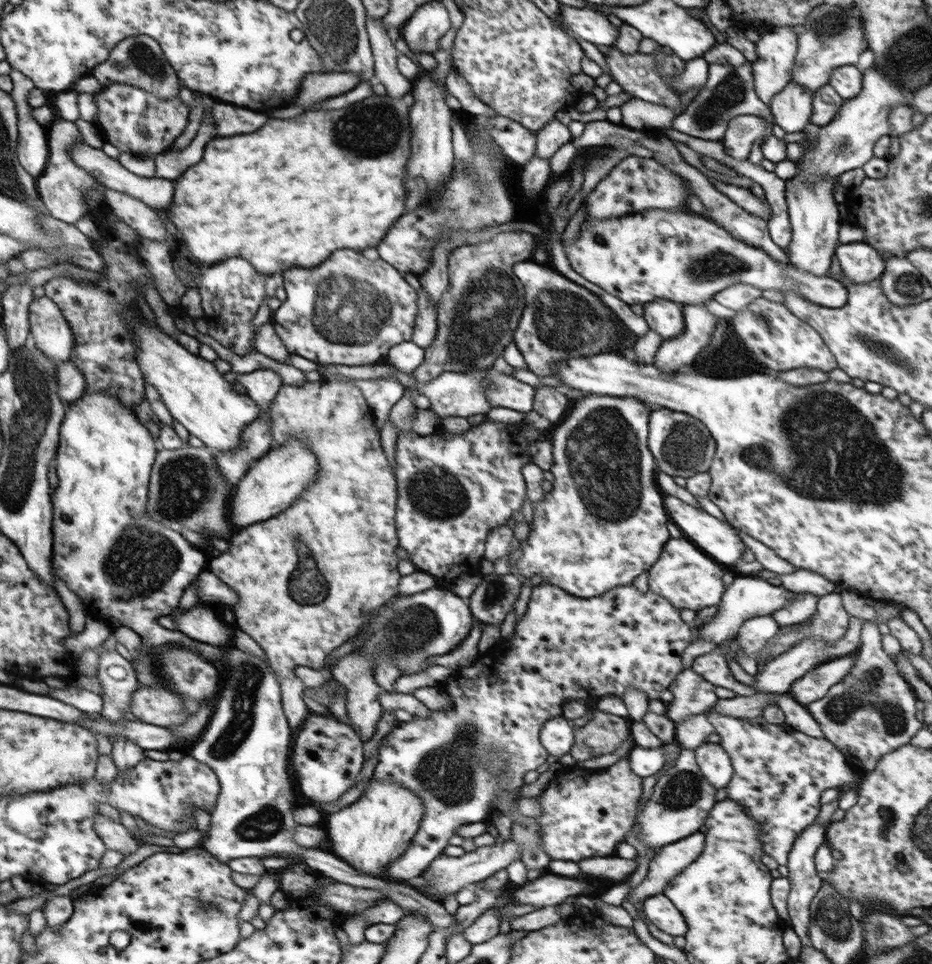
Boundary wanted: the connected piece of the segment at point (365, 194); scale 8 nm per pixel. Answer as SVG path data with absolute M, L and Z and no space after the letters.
M410 92L402 98L393 98L389 95L373 95L370 98L350 104L346 108L323 110L316 109L316 112L306 112L296 118L288 120L274 120L270 118L262 130L256 130L254 134L240 134L230 138L212 138L204 148L202 162L196 166L188 167L176 180L173 185L174 194L170 208L167 208L169 219L172 225L180 231L181 241L186 248L189 248L195 260L199 260L204 267L228 260L230 256L246 258L248 262L262 275L282 275L284 270L290 266L318 266L322 264L334 250L338 248L352 248L352 250L364 250L364 248L377 248L380 241L390 231L399 218L404 215L406 203L405 178L406 162L410 158L410 109L414 105L414 96Z

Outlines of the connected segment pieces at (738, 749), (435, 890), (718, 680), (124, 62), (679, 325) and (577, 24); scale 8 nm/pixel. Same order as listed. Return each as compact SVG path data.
M716 712L708 713L708 722L720 736L719 745L730 757L734 774L727 784L727 798L745 808L755 822L759 824L759 837L764 842L762 851L777 860L780 865L787 864L787 858L792 852L794 840L809 825L820 812L820 794L827 788L842 790L853 785L853 780L860 780L858 771L852 768L845 756L824 736L811 737L794 730L790 725L766 722L762 717L746 720L720 716Z
M511 836L502 845L484 846L472 852L466 852L460 857L447 856L442 853L429 864L429 868L426 870L429 875L427 877L424 877L424 873L421 875L426 888L424 894L429 891L435 898L442 898L443 900L443 897L448 896L448 894L454 894L454 892L464 888L473 887L476 882L490 878L498 870L506 869L514 860L521 860L521 857L520 847L511 839Z
M730 639L728 648L719 646L716 650L708 654L700 655L695 658L691 669L696 674L701 674L708 682L714 686L722 686L734 691L738 696L751 696L757 693L752 686L742 684L732 675L728 665L728 656L736 659L736 653L740 651L738 640Z
M148 35L138 37L128 37L120 41L111 55L92 70L92 75L96 77L104 87L114 83L122 83L132 87L142 88L160 99L176 99L179 97L181 80L172 65L166 60L162 49L156 39Z
M665 298L643 305L644 318L649 328L657 332L663 341L672 340L685 331L683 305Z
M561 5L561 16L563 23L559 25L559 18L552 18L552 22L572 38L583 38L595 46L602 44L609 47L614 46L618 38L619 30L598 10Z

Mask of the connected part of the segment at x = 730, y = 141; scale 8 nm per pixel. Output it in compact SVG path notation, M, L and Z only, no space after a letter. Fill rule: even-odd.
M741 115L729 121L721 142L728 156L737 161L748 160L756 139L766 136L766 122L760 117Z

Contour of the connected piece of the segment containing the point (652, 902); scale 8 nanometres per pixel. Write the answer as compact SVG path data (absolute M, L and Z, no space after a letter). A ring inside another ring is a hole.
M655 894L643 902L648 920L666 934L685 936L687 927L684 915L670 902L664 894Z

